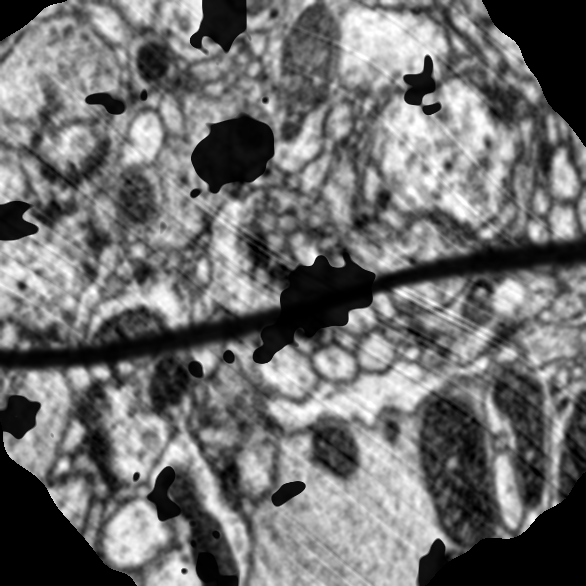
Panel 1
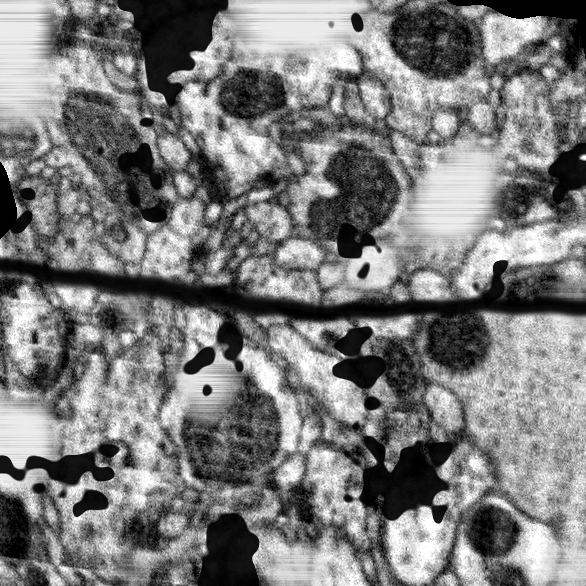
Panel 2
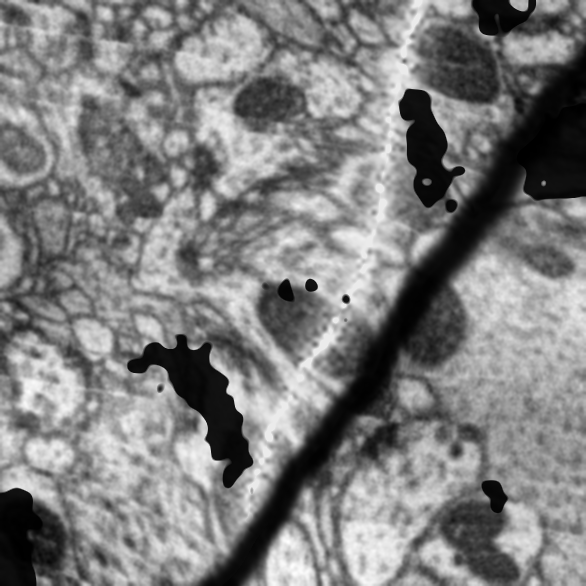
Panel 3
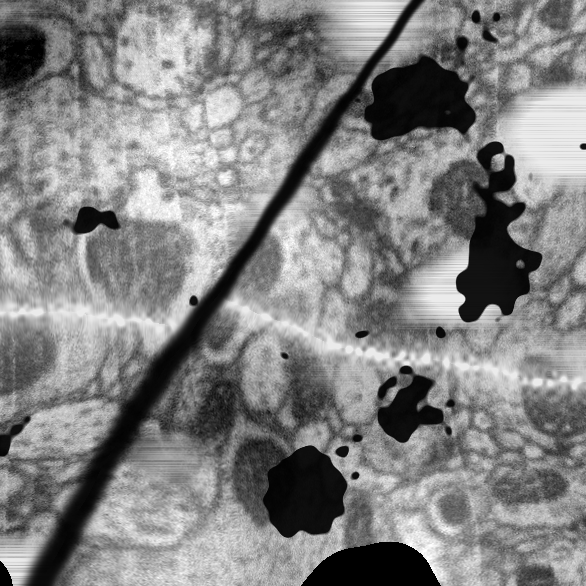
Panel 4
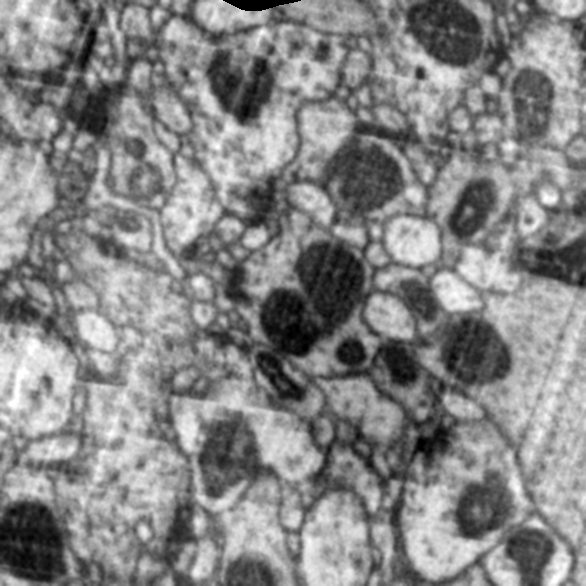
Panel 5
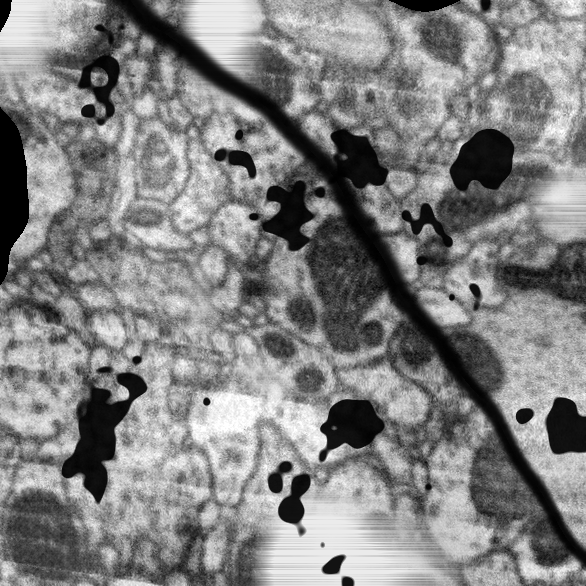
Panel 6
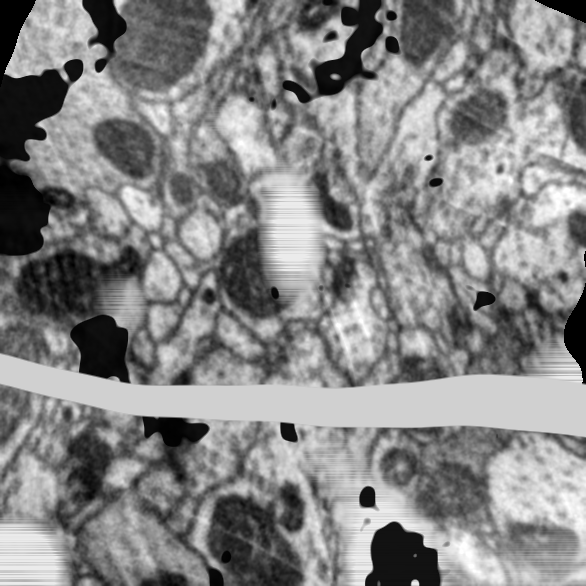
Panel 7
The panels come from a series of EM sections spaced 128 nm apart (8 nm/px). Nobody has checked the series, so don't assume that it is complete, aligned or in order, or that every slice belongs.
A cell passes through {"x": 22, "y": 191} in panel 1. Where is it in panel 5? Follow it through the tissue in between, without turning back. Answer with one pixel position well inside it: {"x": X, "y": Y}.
{"x": 60, "y": 449}

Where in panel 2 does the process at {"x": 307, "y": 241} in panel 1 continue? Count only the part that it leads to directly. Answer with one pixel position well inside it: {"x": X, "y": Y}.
{"x": 297, "y": 253}

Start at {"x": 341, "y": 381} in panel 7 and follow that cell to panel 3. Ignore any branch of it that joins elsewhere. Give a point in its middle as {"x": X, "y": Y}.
{"x": 301, "y": 86}

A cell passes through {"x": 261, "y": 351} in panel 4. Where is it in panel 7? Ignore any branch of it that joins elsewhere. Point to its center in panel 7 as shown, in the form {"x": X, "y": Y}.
{"x": 201, "y": 234}

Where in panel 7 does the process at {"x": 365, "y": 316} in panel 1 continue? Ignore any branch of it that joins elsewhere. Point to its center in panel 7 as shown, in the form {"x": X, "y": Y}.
{"x": 160, "y": 279}

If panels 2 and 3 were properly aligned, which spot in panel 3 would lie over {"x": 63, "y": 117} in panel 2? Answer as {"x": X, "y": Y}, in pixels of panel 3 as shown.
{"x": 69, "y": 129}

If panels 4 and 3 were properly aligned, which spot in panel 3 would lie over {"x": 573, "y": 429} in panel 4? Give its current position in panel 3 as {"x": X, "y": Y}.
{"x": 492, "y": 70}

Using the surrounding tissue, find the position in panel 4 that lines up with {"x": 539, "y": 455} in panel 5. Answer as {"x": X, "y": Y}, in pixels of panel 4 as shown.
{"x": 182, "y": 578}

